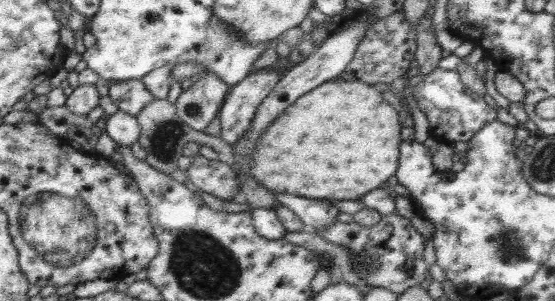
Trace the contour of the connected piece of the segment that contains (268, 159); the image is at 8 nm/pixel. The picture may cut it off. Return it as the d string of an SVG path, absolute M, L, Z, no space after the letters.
M331 80L301 96L273 120L273 124L256 144L249 172L265 189L275 195L287 193L329 201L361 199L370 191L381 188L396 174L399 143L402 141L401 128L398 108L388 95L381 94L373 85L359 80Z

